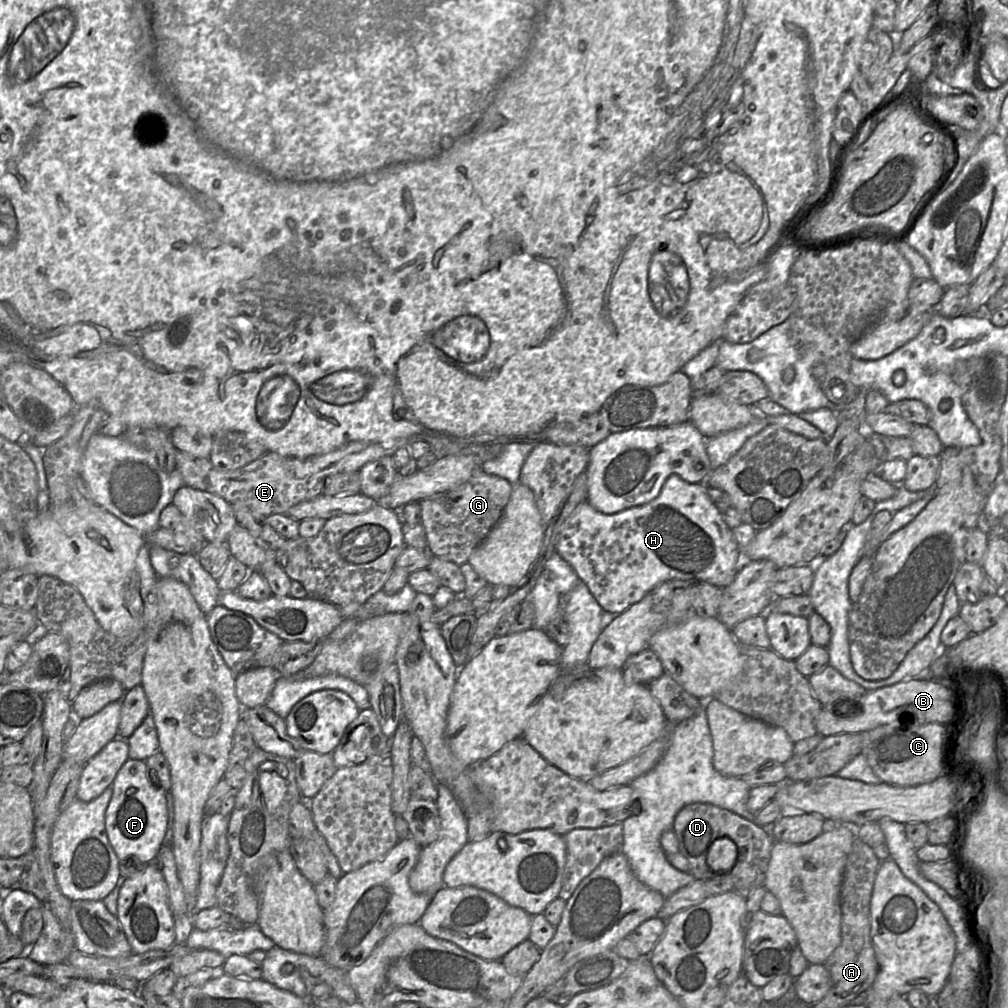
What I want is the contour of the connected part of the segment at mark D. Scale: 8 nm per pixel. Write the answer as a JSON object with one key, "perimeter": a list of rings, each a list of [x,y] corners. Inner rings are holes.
{"perimeter":[[[692,803],[683,807],[674,819],[673,830],[679,842],[680,853],[687,858],[690,873],[696,880],[708,880],[718,875],[729,874],[734,890],[744,898],[750,896],[757,888],[764,886],[775,842],[773,836],[754,820],[729,810],[708,803]],[[721,837],[728,837],[738,847],[738,857],[732,870],[726,873],[714,872],[707,864],[707,855],[711,845]]]}

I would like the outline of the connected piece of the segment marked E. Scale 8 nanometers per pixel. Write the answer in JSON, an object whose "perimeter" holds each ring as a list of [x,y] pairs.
{"perimeter":[[[414,435],[405,438],[396,438],[381,443],[350,442],[347,445],[322,455],[308,458],[293,458],[267,452],[250,464],[233,471],[216,469],[208,458],[193,457],[185,452],[176,452],[176,468],[180,471],[184,486],[195,488],[203,492],[223,498],[230,505],[242,503],[253,514],[265,517],[274,514],[285,514],[292,506],[311,500],[323,493],[326,480],[339,473],[357,472],[369,462],[392,456],[401,447],[413,442],[425,441],[431,451],[417,459],[419,470],[426,469],[437,459],[449,455],[471,455],[477,458],[482,465],[495,458],[502,445],[476,445],[455,443],[443,437],[432,435]]]}

